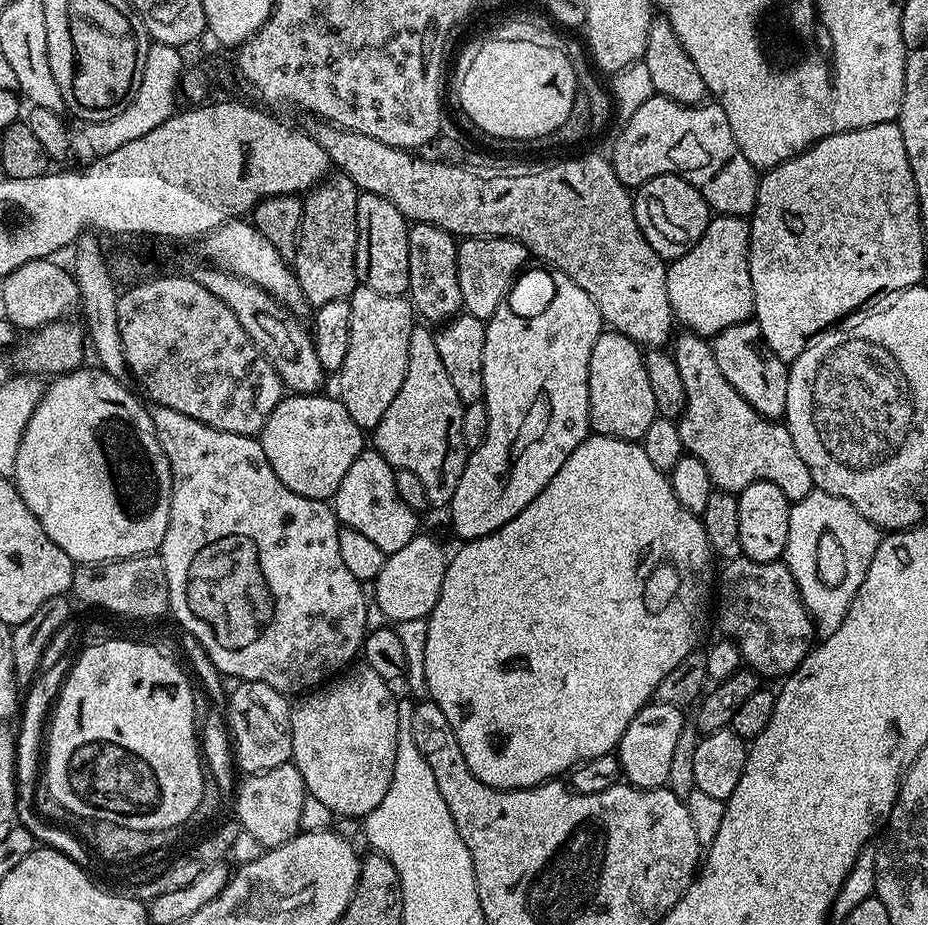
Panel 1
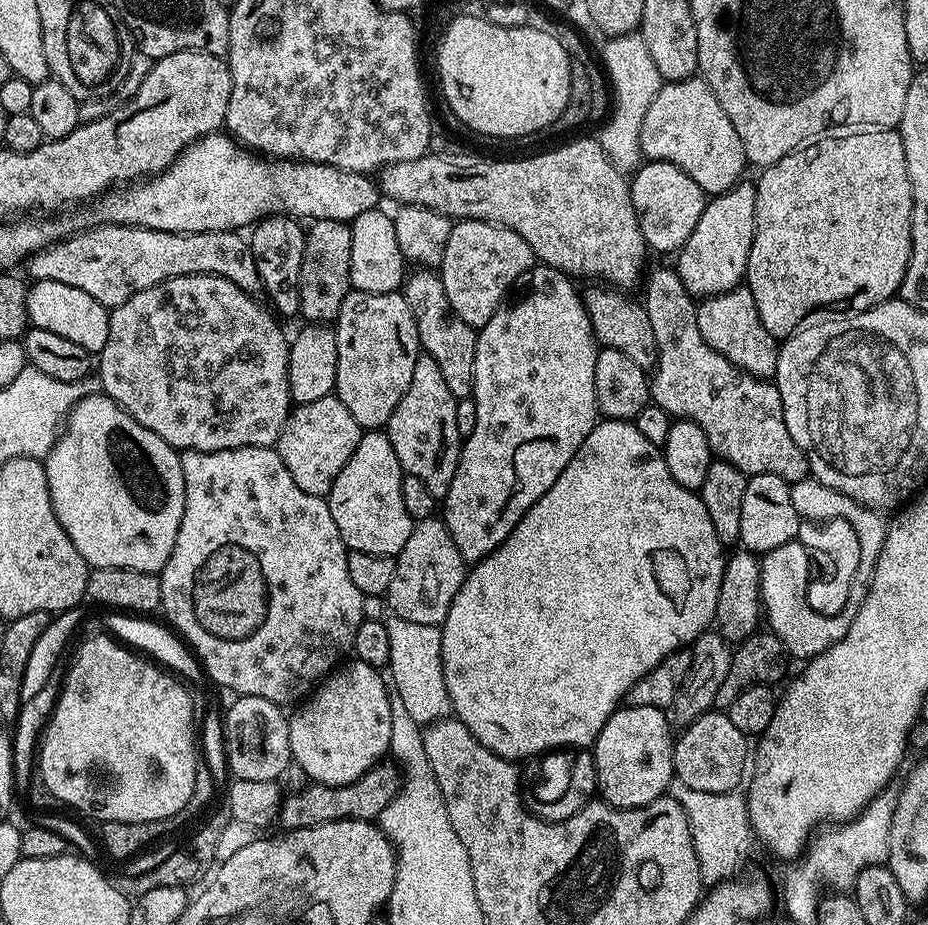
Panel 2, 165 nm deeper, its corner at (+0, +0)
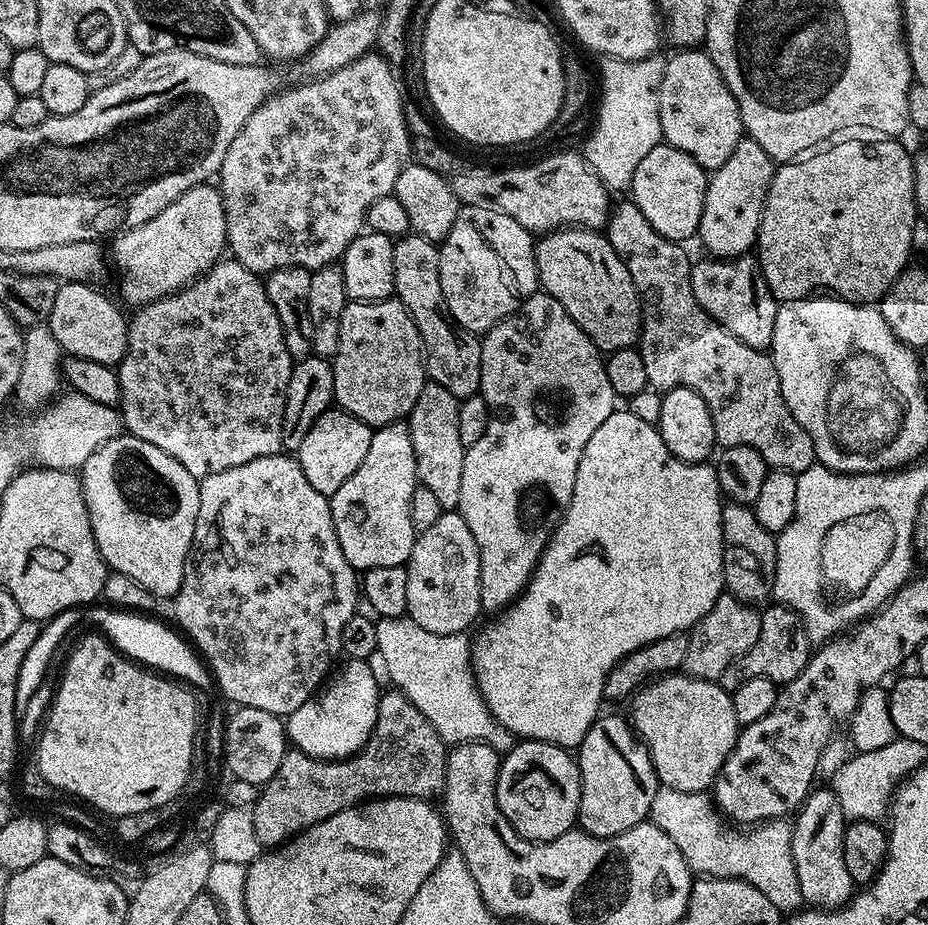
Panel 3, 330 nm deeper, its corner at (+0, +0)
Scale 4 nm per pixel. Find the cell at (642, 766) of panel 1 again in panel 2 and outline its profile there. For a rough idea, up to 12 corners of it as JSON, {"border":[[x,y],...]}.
{"border":[[617,707],[594,745],[605,804],[641,808],[674,780],[665,709]]}

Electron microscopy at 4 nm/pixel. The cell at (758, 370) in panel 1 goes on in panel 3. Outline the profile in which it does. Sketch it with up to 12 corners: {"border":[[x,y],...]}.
{"border":[[697,259],[698,306],[771,349],[778,302],[759,259]]}

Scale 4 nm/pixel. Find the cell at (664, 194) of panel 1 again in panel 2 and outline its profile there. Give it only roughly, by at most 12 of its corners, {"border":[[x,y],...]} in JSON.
{"border":[[665,160],[630,180],[645,245],[679,253],[706,203]]}

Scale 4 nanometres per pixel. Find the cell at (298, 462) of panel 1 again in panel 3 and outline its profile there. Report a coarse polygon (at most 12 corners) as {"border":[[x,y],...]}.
{"border":[[323,412],[298,449],[306,482],[331,498],[362,466],[373,429]]}

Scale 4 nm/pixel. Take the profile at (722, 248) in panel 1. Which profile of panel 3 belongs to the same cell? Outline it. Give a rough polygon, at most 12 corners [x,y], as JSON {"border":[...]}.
{"border":[[742,138],[709,175],[709,257],[755,249],[773,171]]}

